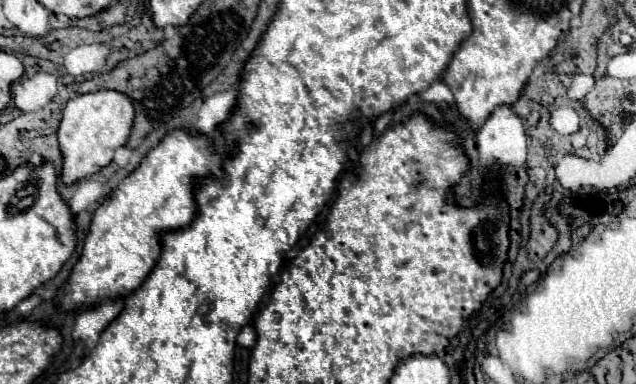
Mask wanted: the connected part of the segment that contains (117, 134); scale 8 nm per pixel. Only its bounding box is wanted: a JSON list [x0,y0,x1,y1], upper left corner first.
[58,89,134,183]

